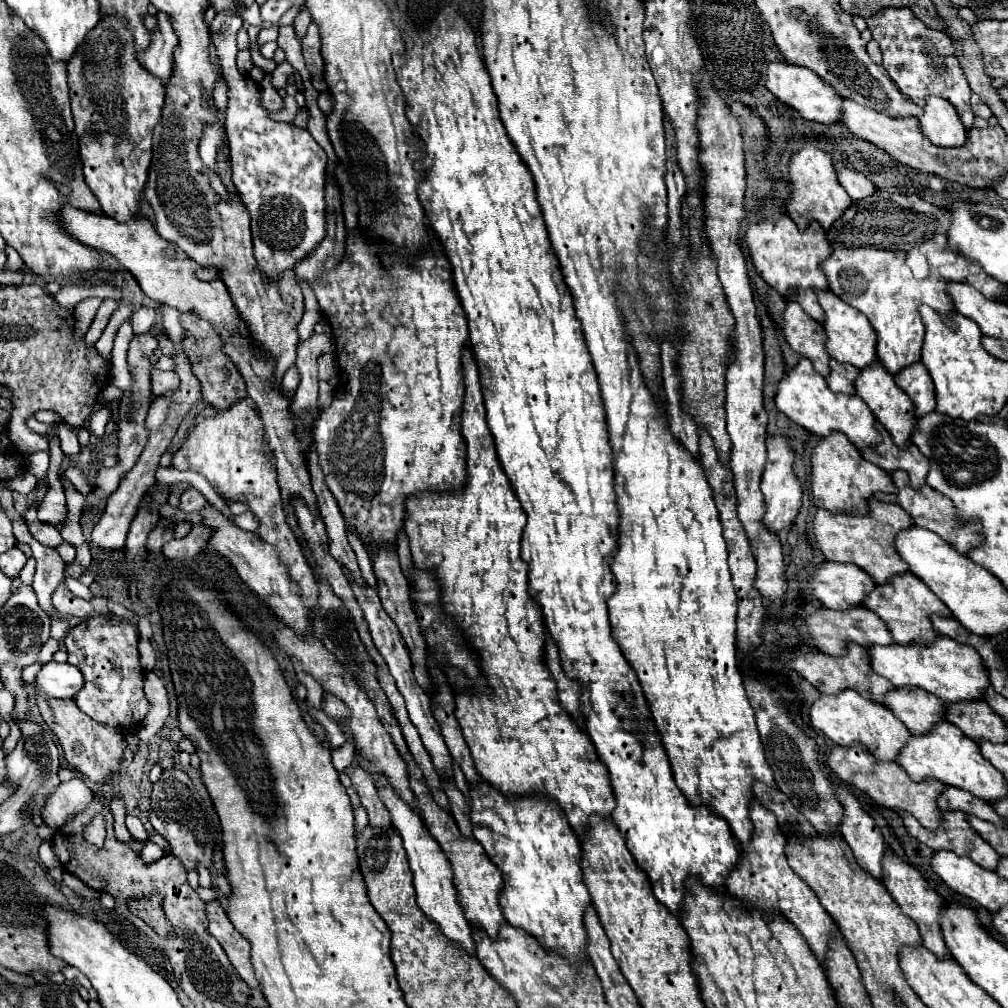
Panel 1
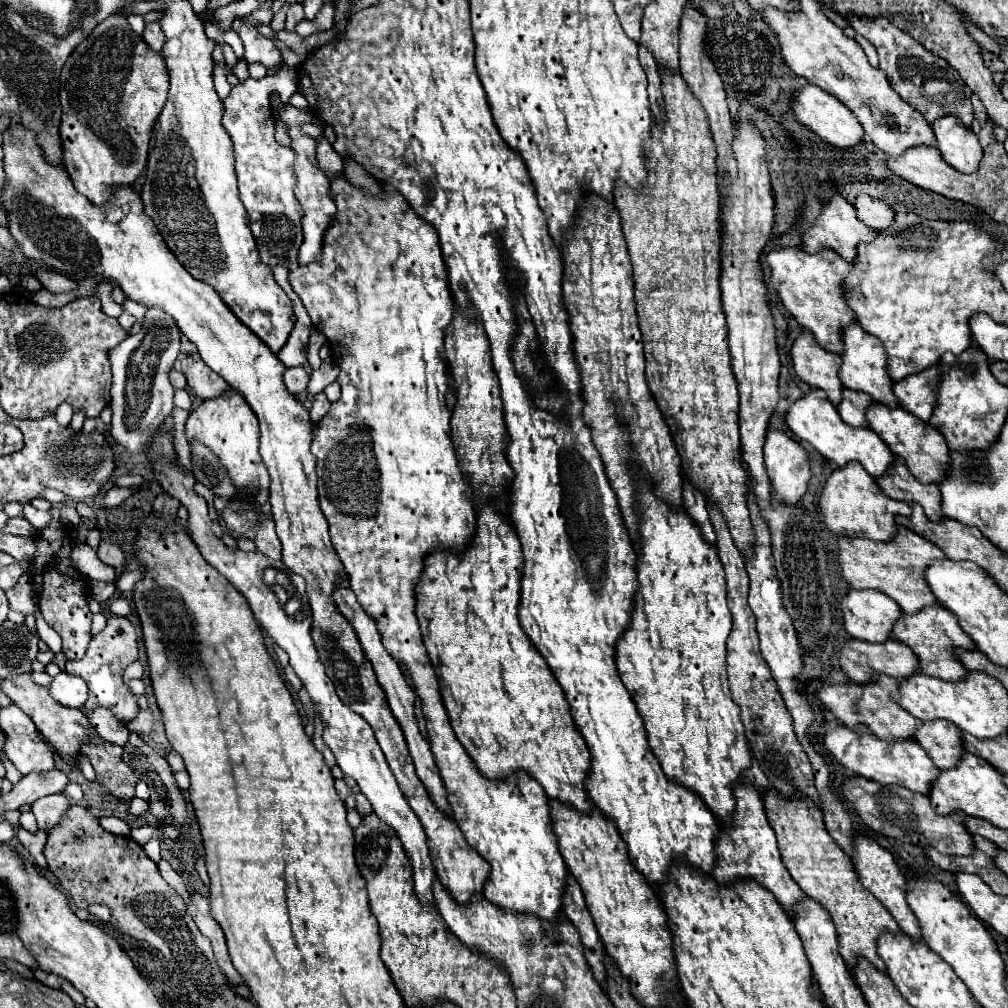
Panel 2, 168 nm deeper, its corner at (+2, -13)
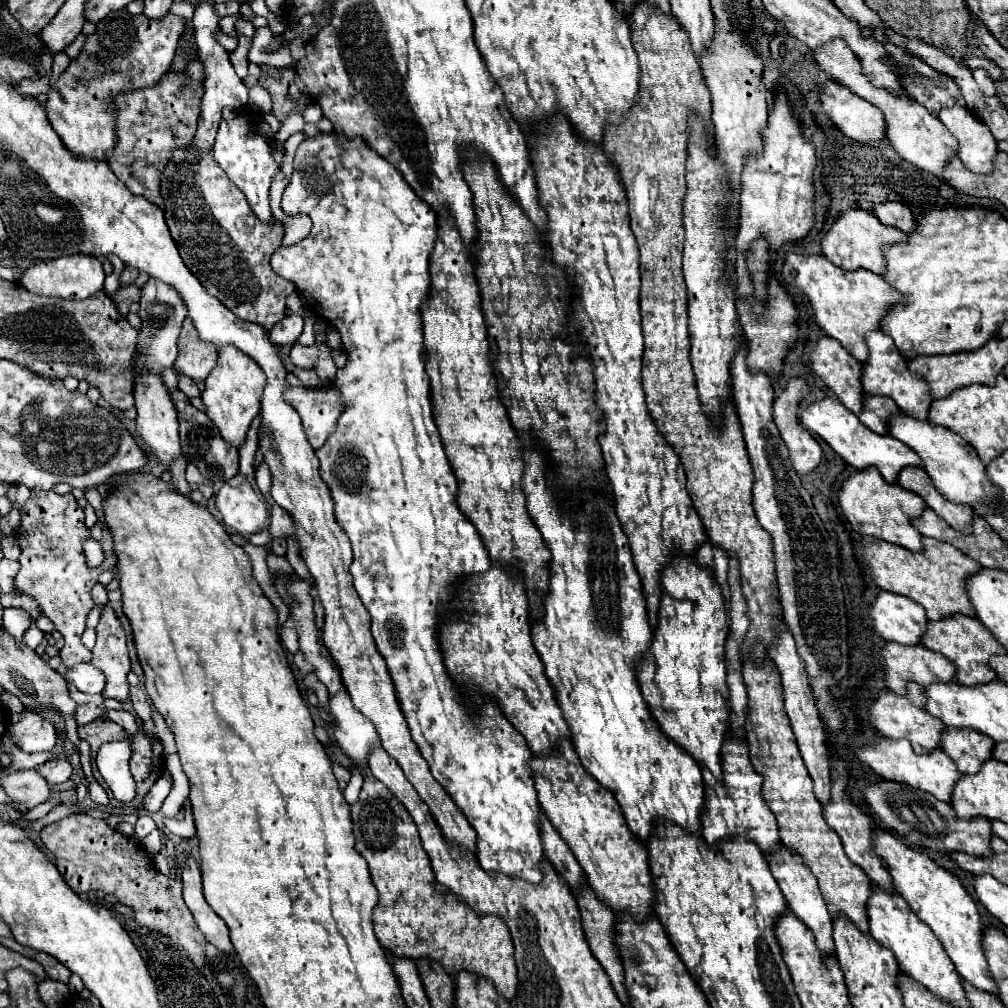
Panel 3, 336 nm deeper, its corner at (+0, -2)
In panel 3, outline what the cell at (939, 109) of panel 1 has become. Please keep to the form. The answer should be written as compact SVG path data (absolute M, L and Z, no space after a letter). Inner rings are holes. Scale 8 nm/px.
M954 106L940 112L940 122L958 138L960 160L964 166L978 174L988 174L994 168L994 158L998 152L998 142L992 132L988 132L982 120L976 120L968 108Z

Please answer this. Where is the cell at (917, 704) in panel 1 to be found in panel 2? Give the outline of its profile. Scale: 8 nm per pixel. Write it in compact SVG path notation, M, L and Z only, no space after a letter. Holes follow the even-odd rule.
M946 719L922 723L920 729L916 729L914 739L924 751L928 751L930 759L940 769L954 767L960 755L964 753L962 731Z

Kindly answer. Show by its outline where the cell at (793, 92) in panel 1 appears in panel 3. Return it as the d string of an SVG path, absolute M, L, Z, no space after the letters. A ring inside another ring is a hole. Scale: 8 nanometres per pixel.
M830 80L820 102L824 112L848 138L864 144L886 138L884 114L874 104L856 96L850 88Z

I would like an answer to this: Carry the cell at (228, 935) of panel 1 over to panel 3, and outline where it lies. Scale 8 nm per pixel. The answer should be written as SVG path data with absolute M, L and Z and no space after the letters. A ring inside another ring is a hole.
M188 856L182 864L182 892L184 892L184 902L190 908L196 926L204 934L204 938L214 944L218 950L232 952L232 942L228 936L228 926L224 920L208 906L204 894L202 894L202 878L200 878L200 868L192 856Z

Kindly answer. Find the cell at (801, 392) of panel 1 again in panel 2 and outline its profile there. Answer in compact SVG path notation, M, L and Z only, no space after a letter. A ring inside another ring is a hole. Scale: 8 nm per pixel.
M810 389L804 397L796 399L784 417L788 429L802 441L808 441L816 447L826 459L834 461L836 465L846 465L848 461L858 461L872 477L880 477L886 473L888 465L894 461L888 445L870 429L870 427L850 427L842 421L836 407L826 399L822 389Z

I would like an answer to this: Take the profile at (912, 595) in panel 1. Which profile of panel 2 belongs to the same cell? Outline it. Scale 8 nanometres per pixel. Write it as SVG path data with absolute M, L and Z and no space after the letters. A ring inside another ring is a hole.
M928 605L920 609L914 615L902 613L900 619L892 627L892 637L906 643L914 655L918 657L920 671L932 677L940 677L944 681L960 681L966 675L964 665L954 657L954 647L964 647L964 649L976 649L974 641L964 635L962 627L958 625L956 617L946 611L942 605Z

